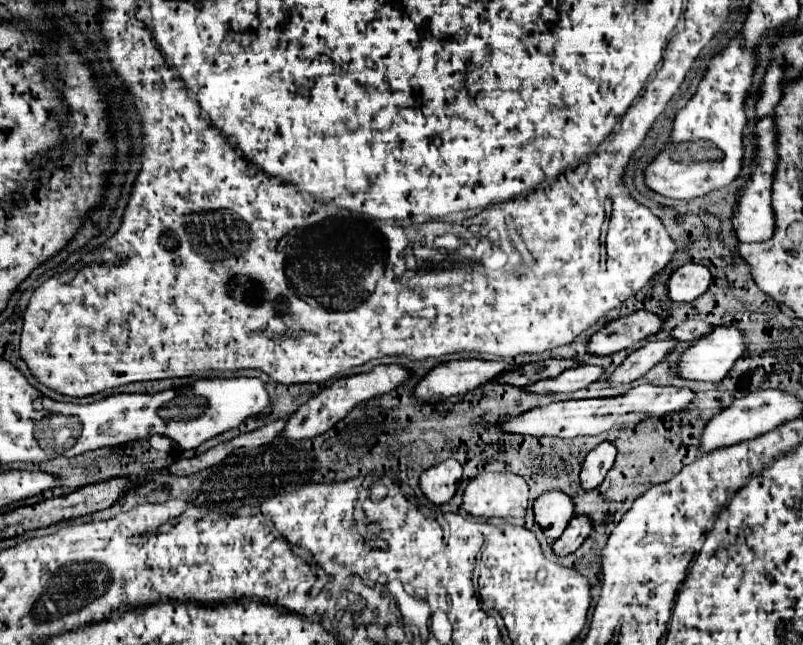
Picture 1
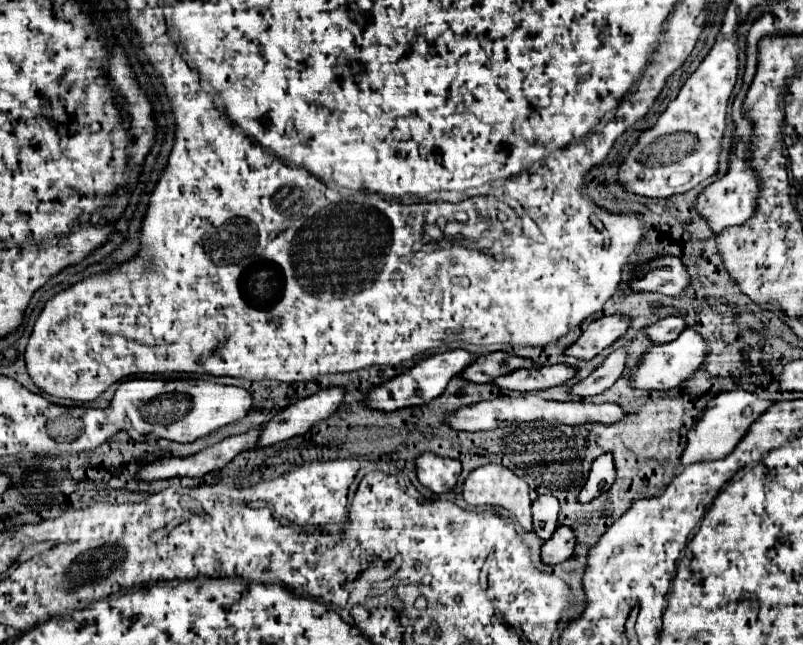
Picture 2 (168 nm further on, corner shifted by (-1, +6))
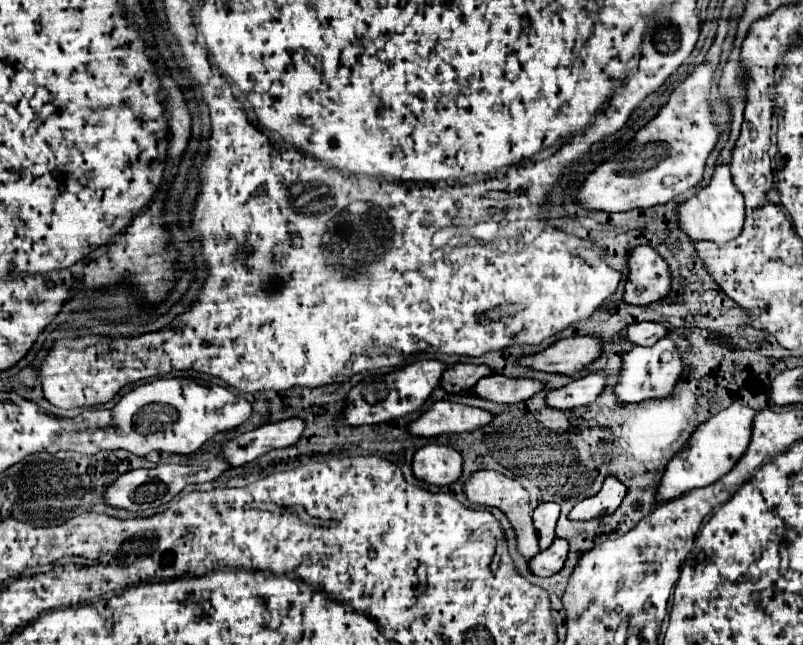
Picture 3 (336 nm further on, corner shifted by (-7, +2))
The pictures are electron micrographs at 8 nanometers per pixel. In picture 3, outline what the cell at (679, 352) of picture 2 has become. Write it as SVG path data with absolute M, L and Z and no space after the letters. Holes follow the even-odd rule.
M668 337L660 339L658 343L654 343L650 347L636 345L628 353L622 355L622 369L620 369L618 383L614 385L614 393L616 393L618 401L622 401L622 403L640 403L646 399L666 397L672 393L680 373L682 373L682 361L680 361L678 349L674 347L674 343Z

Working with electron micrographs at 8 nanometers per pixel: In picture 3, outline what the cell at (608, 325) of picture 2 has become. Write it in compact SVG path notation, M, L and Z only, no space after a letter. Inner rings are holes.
M598 337L560 339L540 353L520 357L518 365L546 371L546 373L576 375L582 367L598 359L600 349L602 349L602 343Z

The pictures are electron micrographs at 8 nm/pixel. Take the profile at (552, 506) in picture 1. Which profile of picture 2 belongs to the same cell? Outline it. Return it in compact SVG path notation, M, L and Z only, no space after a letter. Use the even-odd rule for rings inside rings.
M540 495L532 503L532 517L534 517L534 531L540 539L550 539L558 527L558 513L560 503L554 495Z

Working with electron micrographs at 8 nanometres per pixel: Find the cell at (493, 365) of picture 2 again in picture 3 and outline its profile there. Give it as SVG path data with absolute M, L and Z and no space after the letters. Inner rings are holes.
M452 365L442 373L440 387L448 393L462 393L470 387L474 387L482 377L492 375L492 371L486 365Z

